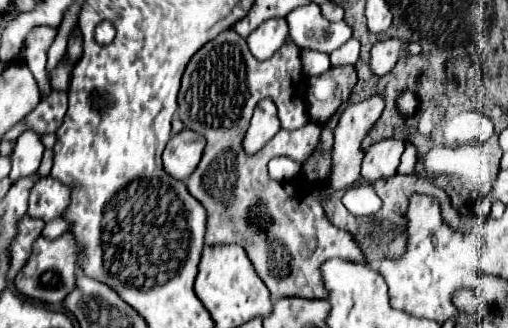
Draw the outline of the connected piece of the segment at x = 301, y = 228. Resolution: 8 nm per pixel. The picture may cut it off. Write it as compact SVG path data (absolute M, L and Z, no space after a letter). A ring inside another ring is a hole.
M227 29L215 41L203 45L193 55L193 59L189 61L189 65L183 73L181 91L179 91L179 111L177 111L179 119L185 123L185 127L203 133L205 139L207 139L205 157L201 159L197 169L187 179L189 193L193 197L197 197L207 209L209 219L207 219L205 243L207 245L221 245L221 243L241 245L247 251L247 257L251 259L255 271L259 273L263 283L269 287L273 301L277 301L279 297L327 299L327 289L323 287L323 275L321 275L321 265L327 259L343 257L347 261L367 263L367 259L363 257L363 251L353 241L351 234L327 221L322 206L319 209L321 197L359 181L359 171L361 171L361 177L367 183L391 177L395 173L395 169L399 165L399 159L403 155L403 149L405 149L403 141L397 141L397 139L381 141L381 143L375 143L365 153L365 159L363 159L363 151L361 151L359 145L367 137L371 127L377 123L377 119L381 117L381 111L385 107L383 97L373 95L373 97L369 97L361 103L349 105L343 111L343 117L339 119L339 125L335 129L333 171L331 171L331 177L325 183L319 183L317 187L313 187L309 183L279 183L279 181L274 181L269 177L267 168L268 162L272 158L272 152L269 149L262 149L256 153L257 155L247 155L245 149L241 147L241 143L243 143L243 137L247 133L247 125L251 121L255 105L265 97L271 97L275 101L275 105L279 109L279 119L281 119L283 129L295 130L307 125L311 121L311 117L307 113L307 103L305 103L305 97L303 97L303 93L307 89L305 85L307 85L307 75L303 73L299 47L291 38L288 38L284 46L273 57L269 57L267 61L257 61L249 51L246 40L233 29ZM263 192L264 200L268 200L268 204L272 205L261 205L261 193Z

